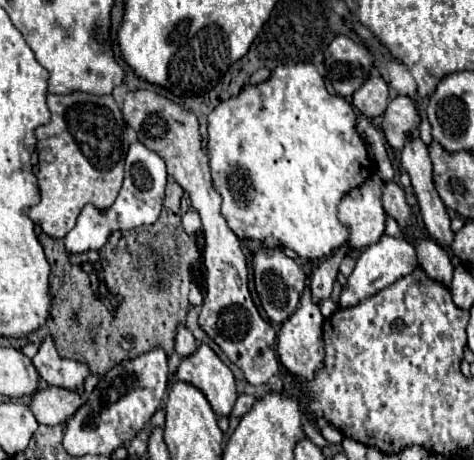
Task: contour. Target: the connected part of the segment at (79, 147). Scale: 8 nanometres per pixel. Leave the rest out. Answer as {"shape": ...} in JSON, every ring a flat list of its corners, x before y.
{"shape":[[74,91,68,95,48,95,46,103,50,121,34,131,40,167,38,187,42,199,38,205,26,209,26,215,40,225,46,235,66,237,84,205,94,203,104,211,118,197,128,149,126,123,110,95]]}

